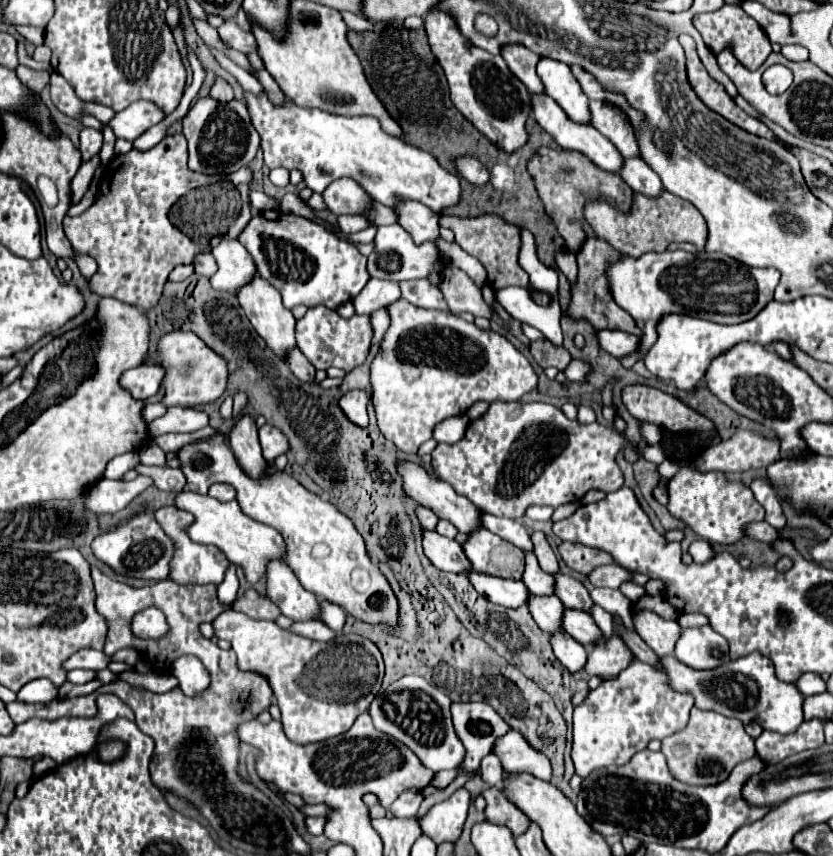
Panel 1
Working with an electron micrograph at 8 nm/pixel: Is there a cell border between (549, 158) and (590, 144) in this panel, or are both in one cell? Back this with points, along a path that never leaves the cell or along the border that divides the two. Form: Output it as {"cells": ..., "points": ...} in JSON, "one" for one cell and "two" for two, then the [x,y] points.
{"cells":"two","points":[[561,150],[577,151],[578,153],[582,153],[582,155],[585,155],[596,167],[602,169],[602,171],[609,171],[610,173],[620,174]]}

